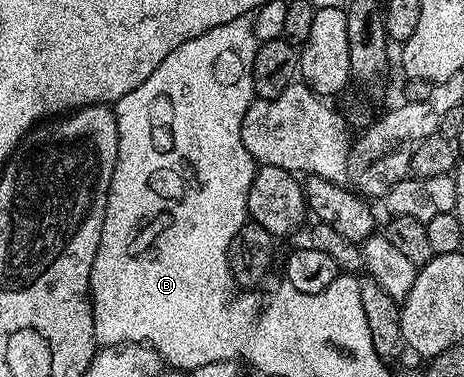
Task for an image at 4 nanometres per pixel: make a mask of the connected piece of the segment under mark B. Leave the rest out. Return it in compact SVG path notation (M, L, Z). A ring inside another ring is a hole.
M249 16L235 18L235 22L227 22L223 26L215 26L215 30L207 30L207 34L199 34L199 38L191 38L191 42L183 42L179 50L171 50L173 64L165 64L165 128L133 128L133 136L125 136L125 168L113 168L111 174L112 188L109 190L105 217L103 218L103 230L99 238L99 250L95 254L95 262L91 266L91 278L89 279L89 295L93 302L93 325L95 326L95 338L98 345L112 346L115 344L143 344L146 343L153 348L161 357L167 360L205 360L205 304L213 304L213 320L221 320L221 296L234 296L235 285L233 275L229 269L229 247L234 232L238 232L247 223L248 212L248 191L251 190L252 180L257 174L258 165L247 154L241 137L241 123L243 114L247 114L249 105L253 103L253 63L259 43L256 38L253 22Z

